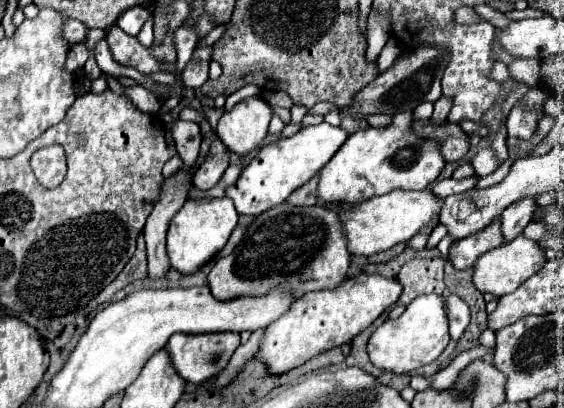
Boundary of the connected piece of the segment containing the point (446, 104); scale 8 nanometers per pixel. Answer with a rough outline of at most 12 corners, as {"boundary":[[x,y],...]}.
{"boundary":[[440,97],[434,103],[432,121],[446,121],[452,99]]}

